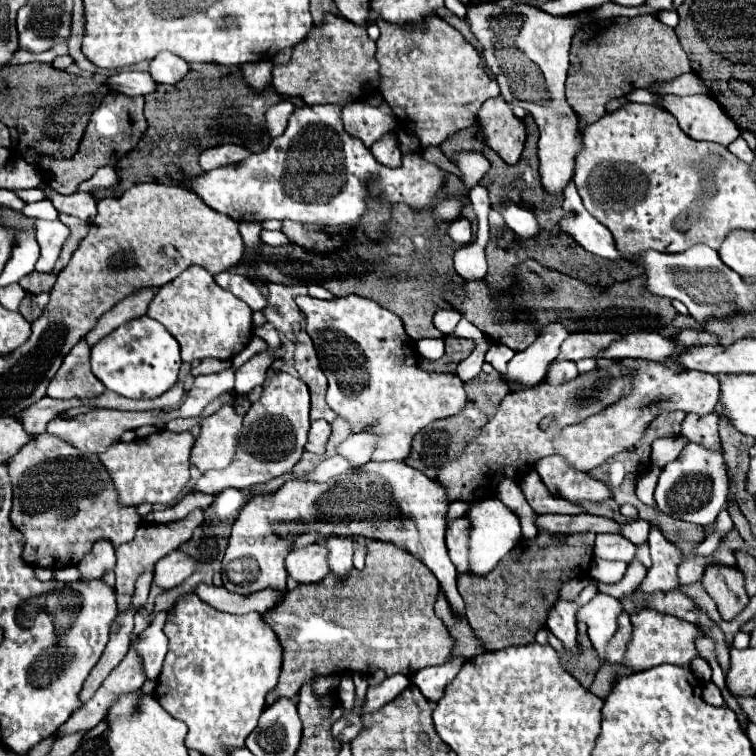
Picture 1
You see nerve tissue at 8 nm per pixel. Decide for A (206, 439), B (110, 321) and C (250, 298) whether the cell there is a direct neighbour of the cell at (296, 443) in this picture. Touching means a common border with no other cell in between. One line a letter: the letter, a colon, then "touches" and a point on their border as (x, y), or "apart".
A: touches (234, 453)
B: apart
C: apart

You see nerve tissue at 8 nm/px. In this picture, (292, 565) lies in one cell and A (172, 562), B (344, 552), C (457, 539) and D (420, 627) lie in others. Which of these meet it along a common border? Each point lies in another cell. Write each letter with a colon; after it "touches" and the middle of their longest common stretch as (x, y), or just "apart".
A: apart
B: touches (327, 556)
C: apart
D: touches (307, 582)

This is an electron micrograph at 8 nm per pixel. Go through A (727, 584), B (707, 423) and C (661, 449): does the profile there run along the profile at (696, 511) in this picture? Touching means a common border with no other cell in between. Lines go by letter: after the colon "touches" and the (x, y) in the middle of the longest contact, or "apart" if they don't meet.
A: apart
B: touches (704, 445)
C: touches (677, 456)

